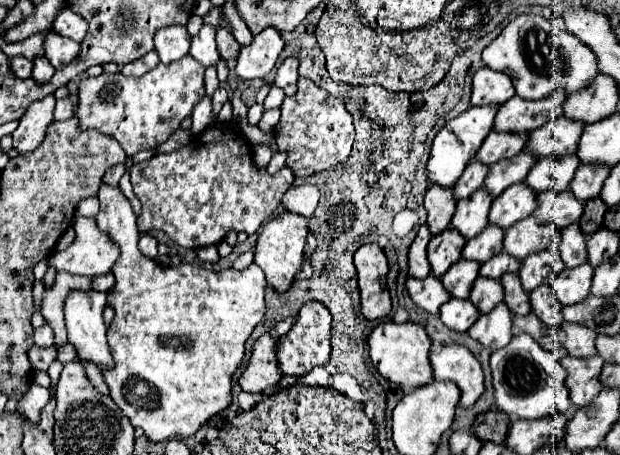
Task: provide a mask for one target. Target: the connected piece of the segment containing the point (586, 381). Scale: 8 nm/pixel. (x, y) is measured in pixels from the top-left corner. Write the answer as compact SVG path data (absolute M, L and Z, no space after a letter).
M594 355L588 359L576 359L576 357L564 357L562 367L566 369L566 387L570 391L570 399L578 407L586 407L592 403L592 399L602 391L602 385L598 381L598 375L602 371L604 361Z

